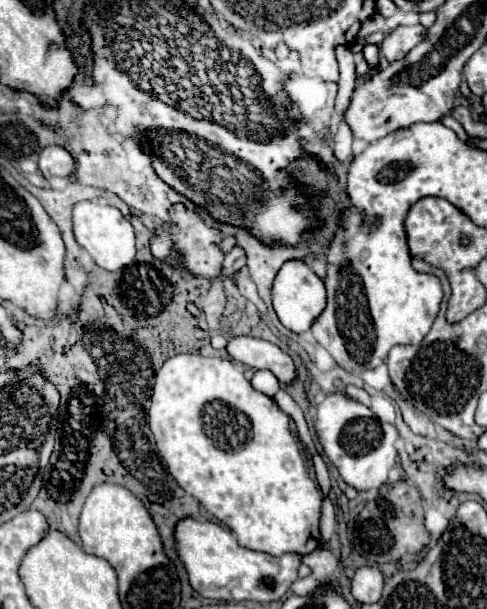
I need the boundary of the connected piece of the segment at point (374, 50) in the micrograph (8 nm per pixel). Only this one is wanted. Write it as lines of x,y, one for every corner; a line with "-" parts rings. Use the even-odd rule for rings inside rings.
364,45
362,55
368,63
370,69
378,69
380,67
380,47
378,45

